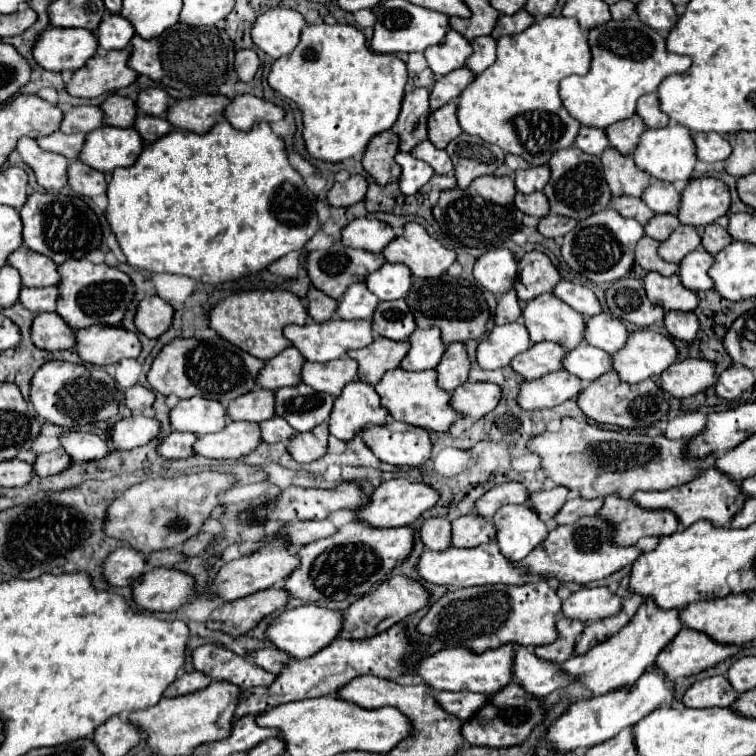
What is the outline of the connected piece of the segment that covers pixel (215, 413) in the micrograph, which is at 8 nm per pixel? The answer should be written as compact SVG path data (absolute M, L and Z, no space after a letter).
M204 397L182 399L170 411L170 423L176 431L190 431L196 435L216 433L226 427L226 407Z

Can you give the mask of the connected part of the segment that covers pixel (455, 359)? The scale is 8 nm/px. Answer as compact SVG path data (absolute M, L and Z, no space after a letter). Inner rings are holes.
M452 343L446 349L446 355L442 357L438 371L438 387L452 393L456 387L468 381L470 373L470 357L464 343Z

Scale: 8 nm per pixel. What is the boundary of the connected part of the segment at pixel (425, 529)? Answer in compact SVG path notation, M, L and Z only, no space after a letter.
M444 517L422 519L420 539L426 549L432 549L432 551L448 549L450 547L450 521Z

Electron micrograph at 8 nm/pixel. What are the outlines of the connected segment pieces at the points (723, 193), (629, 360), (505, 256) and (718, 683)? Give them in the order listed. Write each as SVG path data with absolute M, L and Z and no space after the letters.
M712 177L692 179L682 193L678 219L684 225L706 227L726 215L730 201L730 189L724 181Z
M642 329L634 331L624 349L612 355L614 371L626 383L640 383L650 377L658 377L672 363L678 361L678 349L670 337Z
M492 249L474 265L476 281L494 295L504 295L512 289L518 275L518 259L508 249Z
M716 675L702 681L696 681L682 697L684 707L730 707L736 701L738 693L732 689L726 677Z

